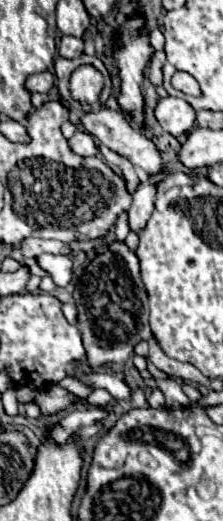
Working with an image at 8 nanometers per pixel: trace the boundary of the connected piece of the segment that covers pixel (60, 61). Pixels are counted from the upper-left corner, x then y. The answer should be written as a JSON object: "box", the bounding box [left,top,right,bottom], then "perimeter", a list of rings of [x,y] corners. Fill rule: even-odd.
{"box":[55,54,110,108],"perimeter":[[[83,54],[83,56],[75,58],[75,60],[61,58],[61,56],[59,56],[59,58],[55,60],[55,76],[57,76],[57,82],[59,82],[61,98],[63,98],[65,102],[69,102],[69,106],[71,106],[71,108],[79,108],[79,102],[75,102],[75,100],[71,98],[71,90],[69,90],[69,76],[73,74],[73,70],[77,70],[79,66],[85,66],[85,64],[95,66],[95,68],[104,75],[107,82],[110,82],[108,70],[97,56],[87,56],[87,54]]]}

